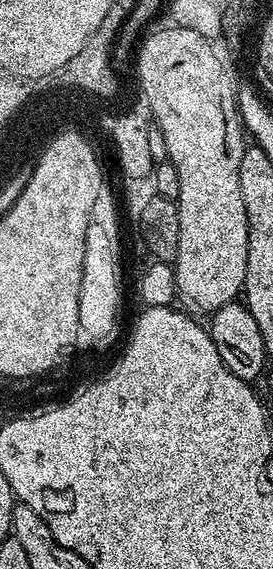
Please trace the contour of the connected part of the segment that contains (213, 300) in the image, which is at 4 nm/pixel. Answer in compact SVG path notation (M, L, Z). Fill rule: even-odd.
M160 27L137 46L136 75L138 73L138 85L150 104L149 116L162 133L167 158L173 163L178 180L176 204L180 215L180 235L172 262L177 296L191 301L196 308L203 309L203 314L209 315L242 293L248 265L248 221L244 195L240 195L244 128L235 104L236 89L226 78L227 66L214 61L206 46L196 31L173 32L169 27Z

